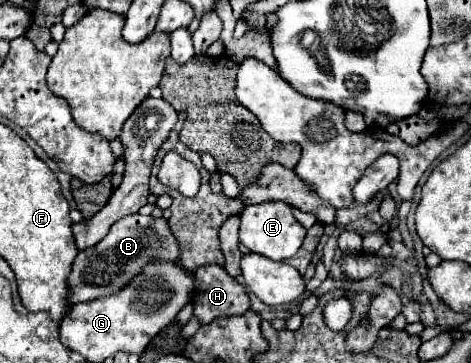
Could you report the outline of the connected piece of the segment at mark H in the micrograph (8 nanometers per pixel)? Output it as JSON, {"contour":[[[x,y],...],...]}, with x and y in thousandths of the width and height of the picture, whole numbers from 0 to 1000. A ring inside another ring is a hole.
{"contour":[[[435,730],[414,747],[414,868],[427,890],[465,873],[516,868],[529,851],[529,818],[516,780],[486,763],[465,730]]]}

